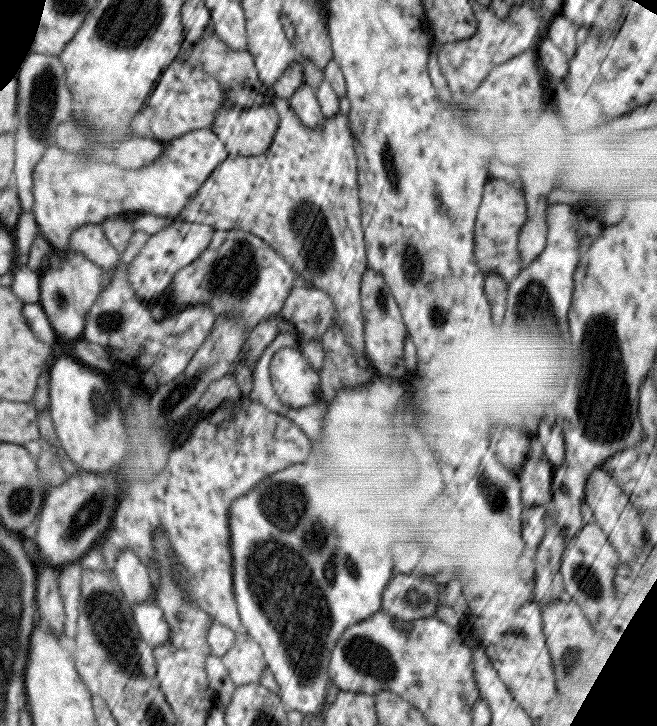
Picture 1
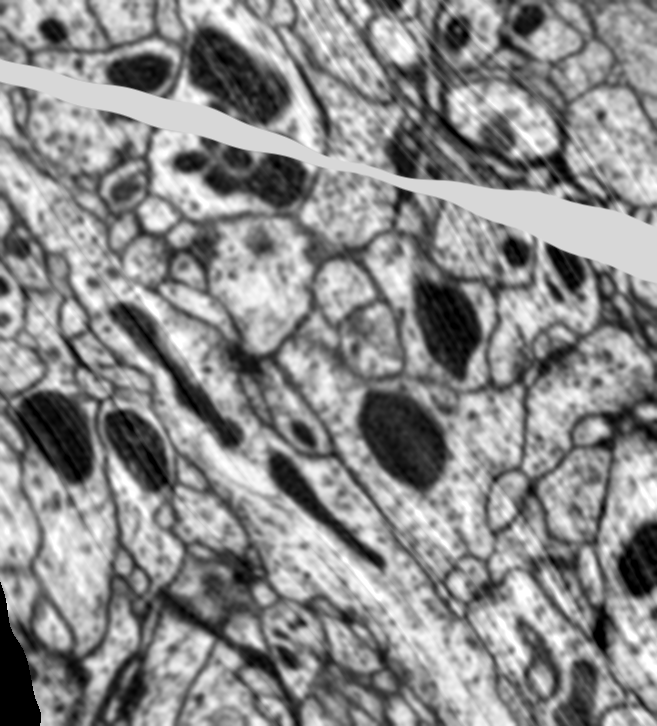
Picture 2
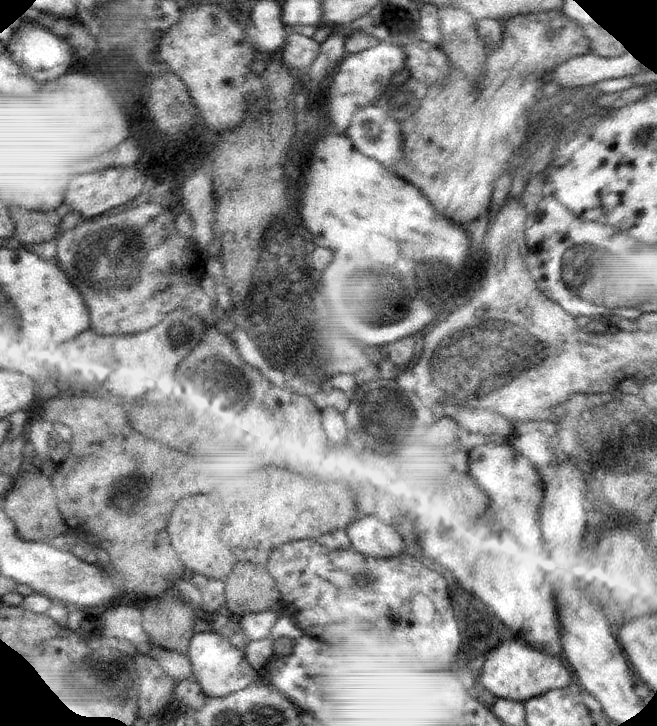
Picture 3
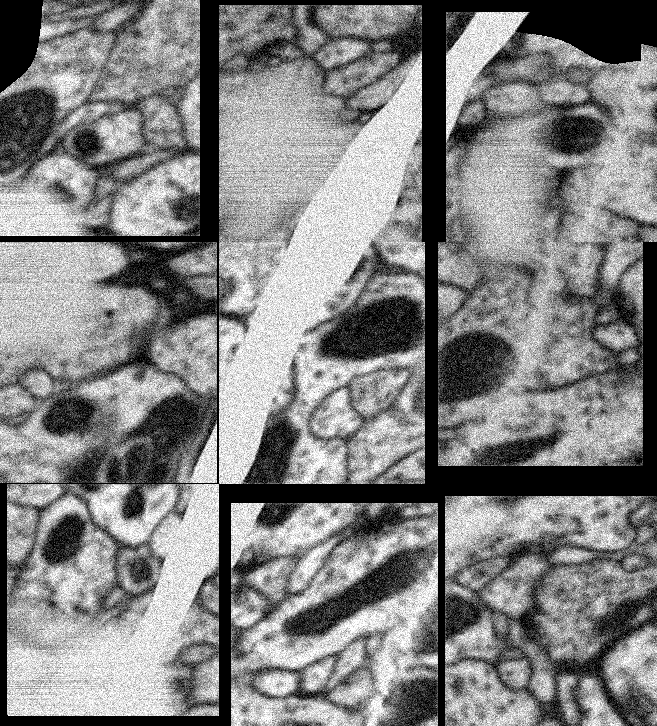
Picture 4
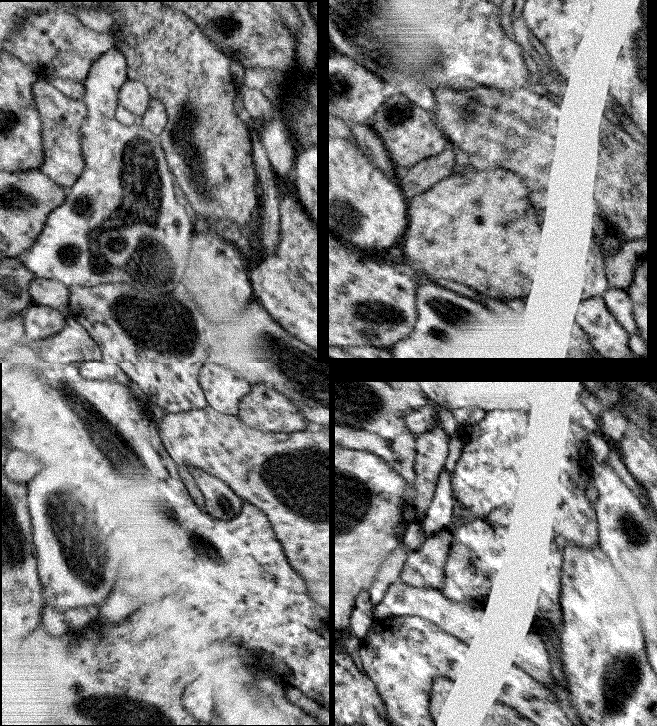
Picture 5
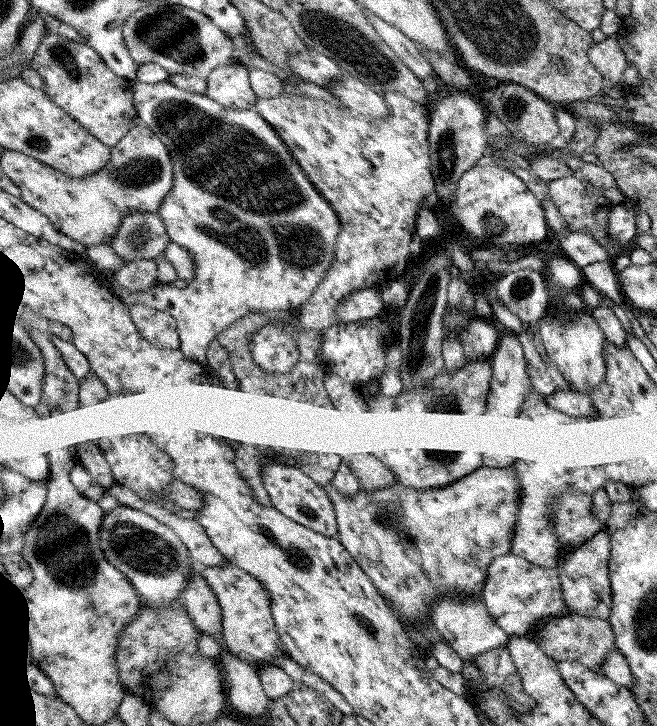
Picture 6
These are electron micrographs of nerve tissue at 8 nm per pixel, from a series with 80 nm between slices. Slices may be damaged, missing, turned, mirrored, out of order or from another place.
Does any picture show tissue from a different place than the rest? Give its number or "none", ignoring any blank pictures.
3

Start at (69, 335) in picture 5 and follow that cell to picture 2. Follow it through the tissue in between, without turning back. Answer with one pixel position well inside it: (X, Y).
(182, 265)

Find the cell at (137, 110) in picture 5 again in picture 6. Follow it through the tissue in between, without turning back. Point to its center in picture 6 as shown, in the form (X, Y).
(231, 84)

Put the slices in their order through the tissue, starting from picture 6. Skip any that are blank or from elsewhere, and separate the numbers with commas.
6, 1, 2, 4, 5

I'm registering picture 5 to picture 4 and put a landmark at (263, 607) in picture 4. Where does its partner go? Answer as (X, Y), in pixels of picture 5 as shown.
(52, 341)

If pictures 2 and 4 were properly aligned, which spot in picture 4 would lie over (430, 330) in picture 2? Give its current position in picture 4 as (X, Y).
(397, 343)

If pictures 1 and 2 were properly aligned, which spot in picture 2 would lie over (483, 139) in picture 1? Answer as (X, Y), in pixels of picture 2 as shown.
(291, 592)

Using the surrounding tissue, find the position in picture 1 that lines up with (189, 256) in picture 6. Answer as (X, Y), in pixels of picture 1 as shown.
(374, 556)

